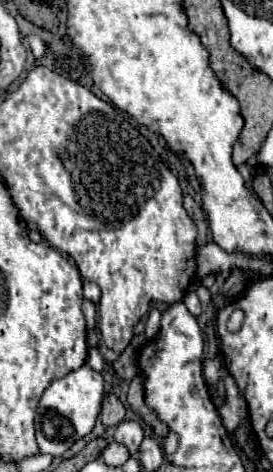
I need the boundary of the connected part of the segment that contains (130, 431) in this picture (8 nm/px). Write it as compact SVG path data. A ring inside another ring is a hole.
M124 420L124 422L120 422L116 432L114 432L114 440L124 444L130 450L130 454L138 452L142 438L144 438L144 430L142 430L140 422L136 422L136 420Z

